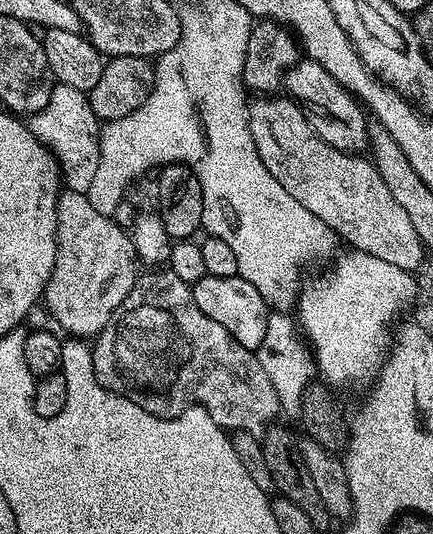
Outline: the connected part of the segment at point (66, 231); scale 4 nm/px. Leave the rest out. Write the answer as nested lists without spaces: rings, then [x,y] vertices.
[[[60,192],[57,199],[57,251],[55,252],[55,266],[51,278],[47,280],[45,290],[45,304],[47,309],[61,323],[64,334],[74,335],[79,339],[91,339],[100,333],[115,314],[115,309],[129,295],[135,286],[137,272],[135,273],[134,243],[130,232],[115,222],[114,216],[97,211],[85,193]]]

